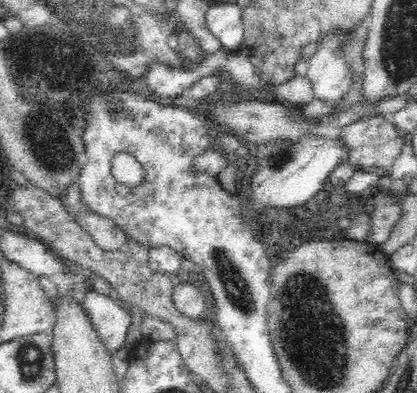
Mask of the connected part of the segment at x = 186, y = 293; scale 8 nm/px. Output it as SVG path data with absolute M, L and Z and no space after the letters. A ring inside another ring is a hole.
M184 276L184 283L174 286L172 299L174 299L176 309L185 316L197 321L207 321L206 310L210 308L210 304L204 291L192 285L190 278Z

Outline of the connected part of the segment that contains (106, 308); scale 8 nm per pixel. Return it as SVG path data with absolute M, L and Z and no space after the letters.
M91 290L84 294L83 308L91 318L92 325L108 353L114 354L122 346L126 346L131 316L122 303Z

